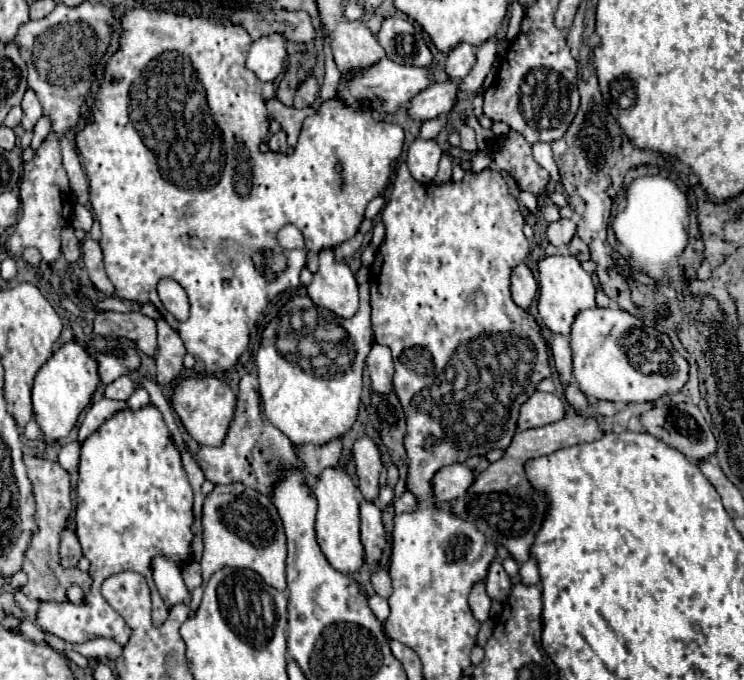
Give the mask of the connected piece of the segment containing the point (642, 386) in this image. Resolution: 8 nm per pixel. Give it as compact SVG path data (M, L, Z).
M596 307L578 313L570 331L570 345L574 353L574 379L590 399L650 403L682 391L688 383L688 361L672 347L670 337L624 309Z

